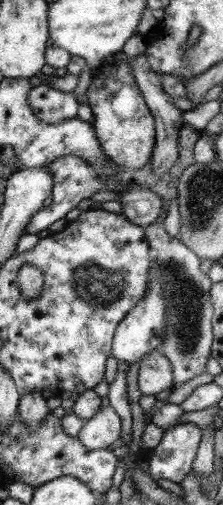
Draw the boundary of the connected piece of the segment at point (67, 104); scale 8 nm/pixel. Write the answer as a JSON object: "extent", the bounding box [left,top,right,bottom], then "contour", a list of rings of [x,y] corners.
{"extent":[27,82,79,124],"contour":[[[43,82],[27,93],[27,104],[32,114],[44,124],[58,124],[76,117],[79,104],[72,93],[60,92]]]}

